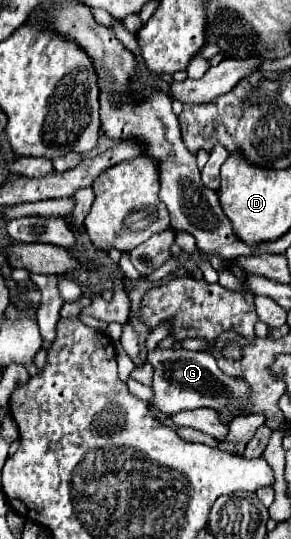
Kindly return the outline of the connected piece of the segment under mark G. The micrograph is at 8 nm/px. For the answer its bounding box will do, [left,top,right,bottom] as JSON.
[148,348,250,414]

